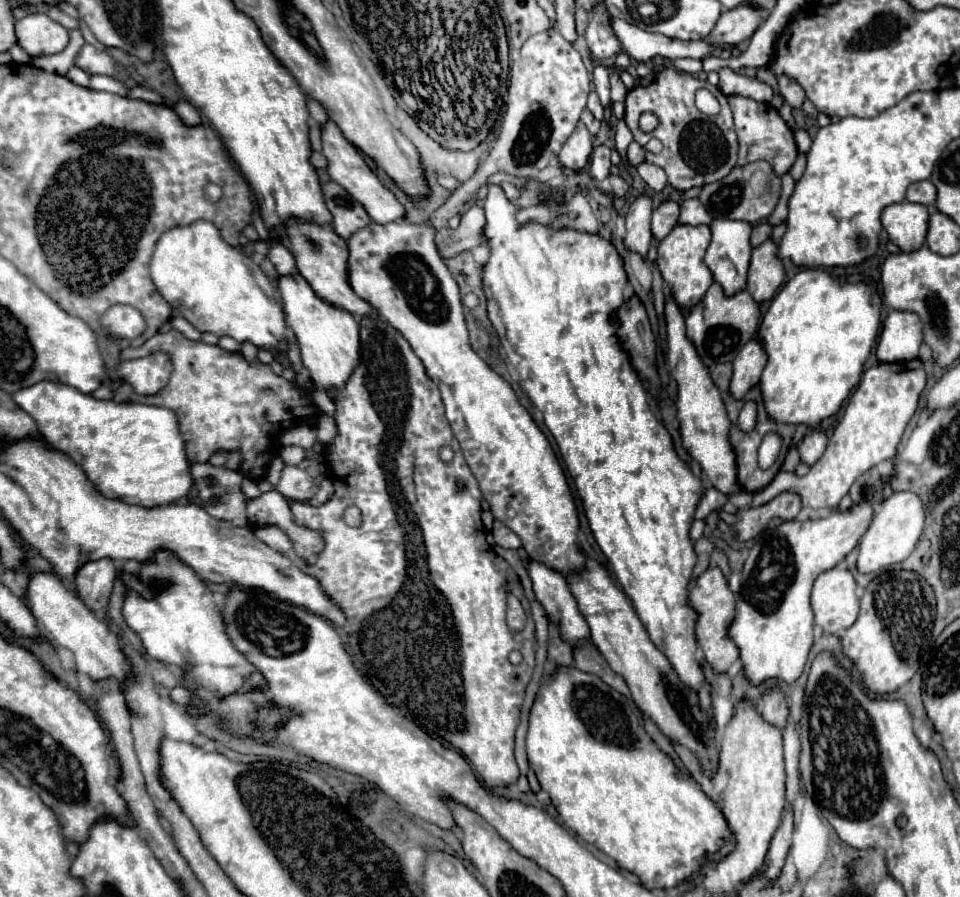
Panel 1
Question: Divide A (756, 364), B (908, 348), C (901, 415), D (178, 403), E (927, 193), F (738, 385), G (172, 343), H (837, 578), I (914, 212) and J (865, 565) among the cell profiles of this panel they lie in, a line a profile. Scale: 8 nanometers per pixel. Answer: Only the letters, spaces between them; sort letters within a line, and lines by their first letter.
A F
B
C
D G
E
H
I
J

